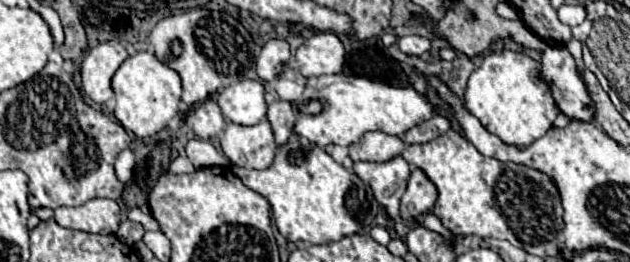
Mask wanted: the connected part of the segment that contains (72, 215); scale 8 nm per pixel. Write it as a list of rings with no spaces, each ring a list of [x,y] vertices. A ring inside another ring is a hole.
[[[93,198],[77,208],[55,210],[55,222],[63,228],[95,234],[115,234],[115,230],[119,228],[119,218],[119,204],[105,198]]]

